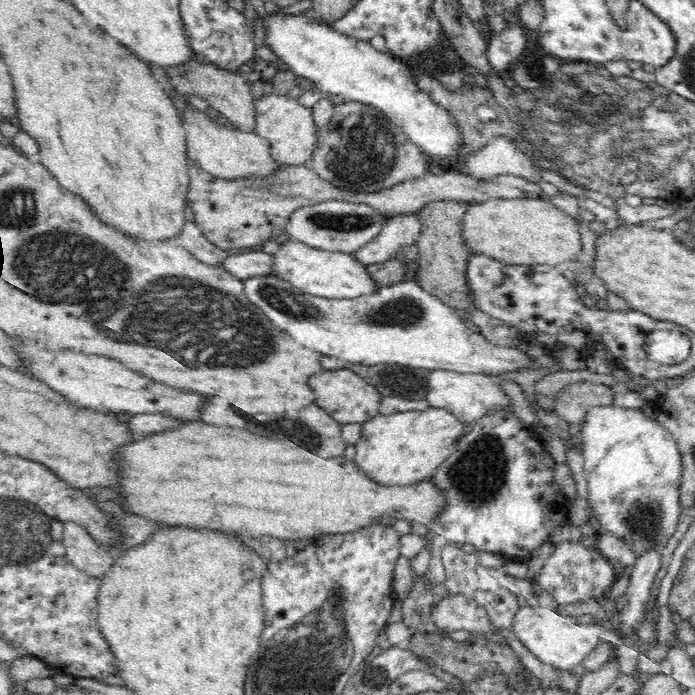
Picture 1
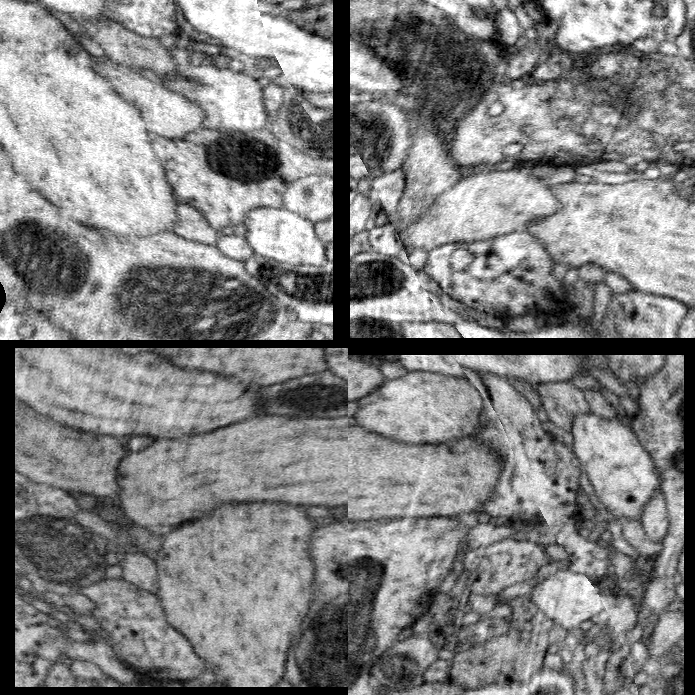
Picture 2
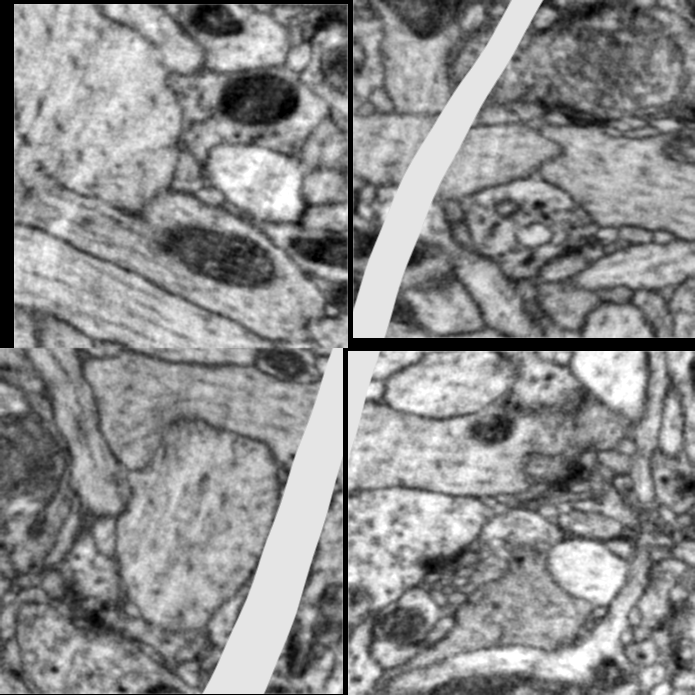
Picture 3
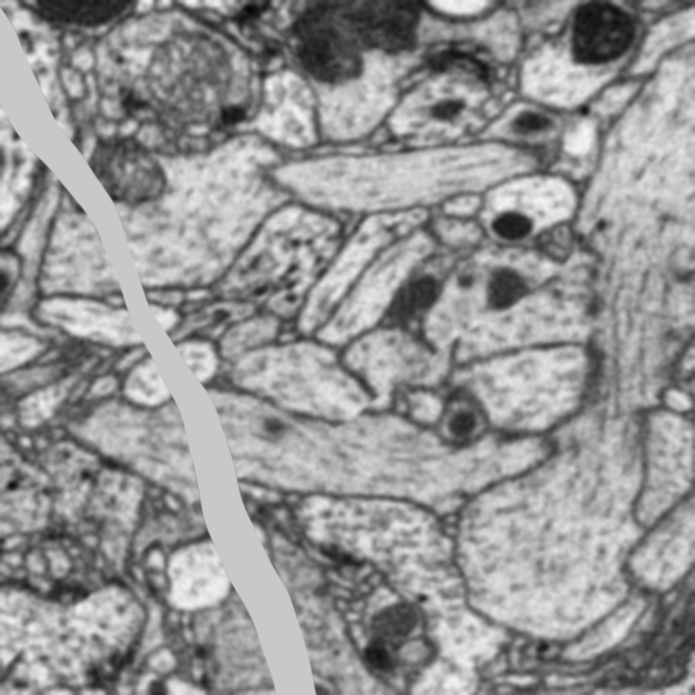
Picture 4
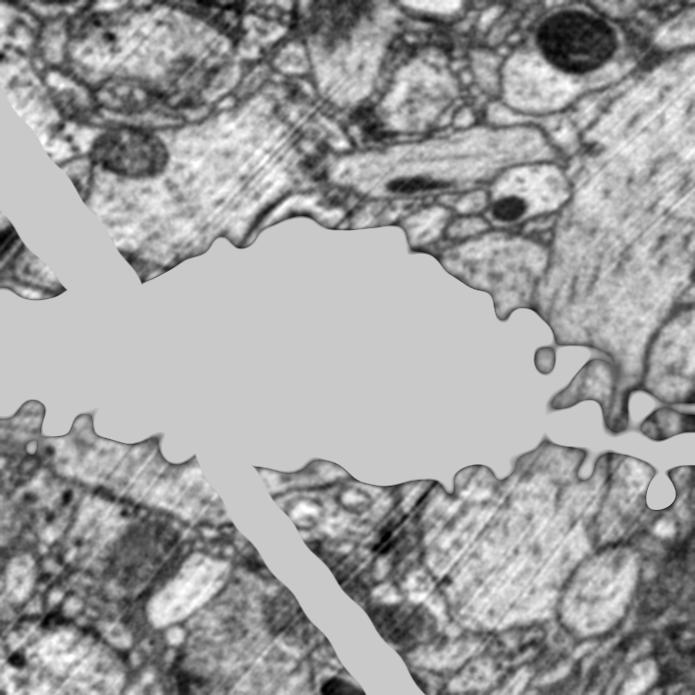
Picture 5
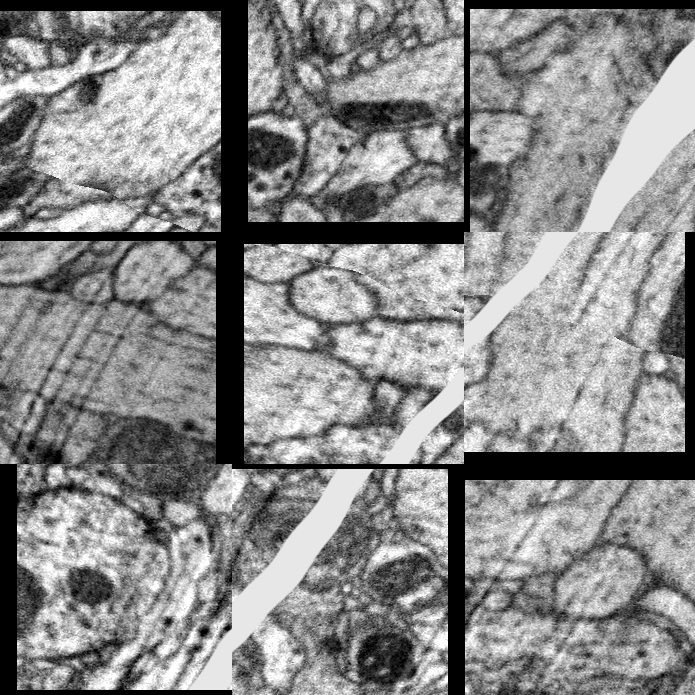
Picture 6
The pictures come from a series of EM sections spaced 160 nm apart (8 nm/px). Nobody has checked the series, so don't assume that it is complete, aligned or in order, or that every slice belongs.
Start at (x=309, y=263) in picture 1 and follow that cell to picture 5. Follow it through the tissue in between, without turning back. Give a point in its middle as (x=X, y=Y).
(x=522, y=191)

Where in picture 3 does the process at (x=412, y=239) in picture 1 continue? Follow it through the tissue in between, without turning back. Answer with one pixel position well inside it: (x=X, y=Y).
(x=323, y=187)

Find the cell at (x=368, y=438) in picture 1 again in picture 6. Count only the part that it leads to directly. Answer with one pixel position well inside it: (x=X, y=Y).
(x=211, y=305)

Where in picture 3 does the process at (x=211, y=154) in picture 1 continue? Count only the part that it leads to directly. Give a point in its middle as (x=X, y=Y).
(x=185, y=56)

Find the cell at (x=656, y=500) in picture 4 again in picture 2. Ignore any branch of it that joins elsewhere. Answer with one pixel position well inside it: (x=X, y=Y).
(x=170, y=481)

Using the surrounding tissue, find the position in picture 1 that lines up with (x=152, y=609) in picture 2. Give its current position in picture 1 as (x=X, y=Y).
(x=86, y=607)

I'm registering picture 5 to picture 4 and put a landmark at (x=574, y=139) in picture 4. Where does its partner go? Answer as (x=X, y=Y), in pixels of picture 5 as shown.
(x=546, y=133)

